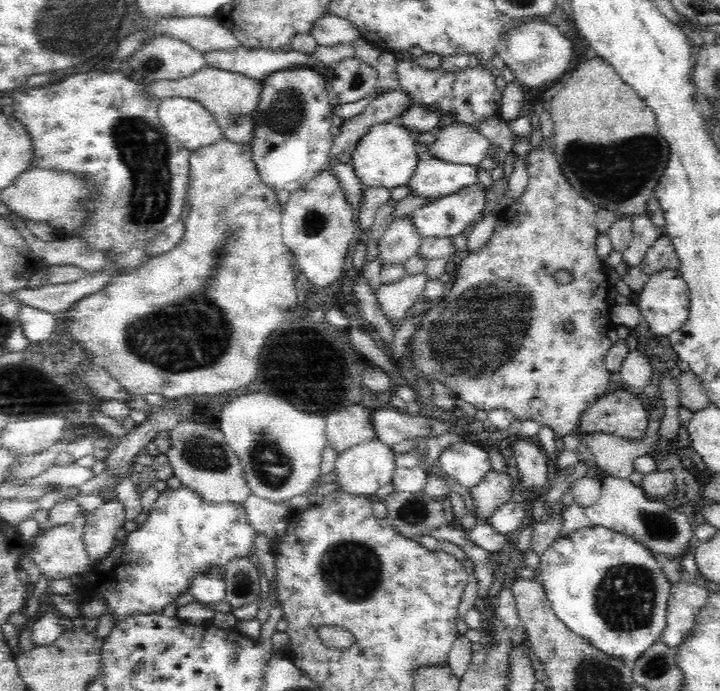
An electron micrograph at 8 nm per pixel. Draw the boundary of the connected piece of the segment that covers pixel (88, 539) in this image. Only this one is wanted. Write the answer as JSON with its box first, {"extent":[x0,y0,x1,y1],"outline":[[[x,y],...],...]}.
{"extent":[83,500,125,560],"outline":[[[114,500],[104,503],[95,511],[84,513],[83,541],[86,553],[92,560],[104,558],[114,548],[116,532],[125,522],[125,510],[122,504]]]}

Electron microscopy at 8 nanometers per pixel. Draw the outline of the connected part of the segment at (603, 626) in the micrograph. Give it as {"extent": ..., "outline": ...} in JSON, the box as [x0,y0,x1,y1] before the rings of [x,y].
{"extent":[540,526,671,669],"outline":[[[604,526],[578,528],[566,538],[557,538],[540,558],[541,576],[546,596],[558,618],[570,630],[588,639],[608,656],[616,656],[630,669],[640,656],[656,643],[667,625],[667,606],[671,582],[650,549],[634,537]]]}

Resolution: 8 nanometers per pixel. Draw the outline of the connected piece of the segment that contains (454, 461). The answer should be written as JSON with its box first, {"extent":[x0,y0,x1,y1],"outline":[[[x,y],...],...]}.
{"extent":[436,439,493,491],"outline":[[[462,439],[446,447],[440,455],[436,472],[466,491],[482,482],[493,470],[488,449],[470,439]]]}

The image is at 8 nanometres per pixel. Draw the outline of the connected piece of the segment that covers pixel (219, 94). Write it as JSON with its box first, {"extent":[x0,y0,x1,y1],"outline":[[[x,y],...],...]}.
{"extent":[144,66,262,144],"outline":[[[206,66],[192,76],[178,78],[178,80],[150,80],[144,81],[148,85],[148,93],[162,99],[170,97],[186,97],[204,105],[220,125],[223,135],[230,142],[236,144],[252,144],[254,128],[256,128],[256,106],[260,104],[262,82],[251,79],[238,72],[230,72]]]}

